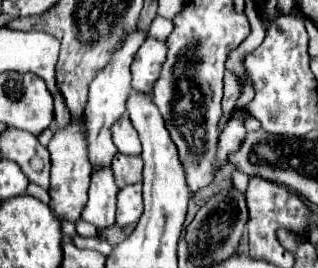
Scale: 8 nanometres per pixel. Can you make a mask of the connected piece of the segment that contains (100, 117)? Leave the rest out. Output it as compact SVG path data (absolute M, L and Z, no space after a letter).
M134 32L132 36L128 36L124 46L118 52L114 52L110 64L90 84L90 96L88 96L88 104L84 110L84 126L86 126L84 136L88 142L88 158L90 158L92 168L102 168L102 164L110 166L112 158L118 154L118 150L114 148L114 142L110 140L110 128L114 126L114 120L118 120L118 116L122 116L126 112L126 100L132 94L130 64L134 60L136 50L144 42L144 38L146 36L140 32Z

